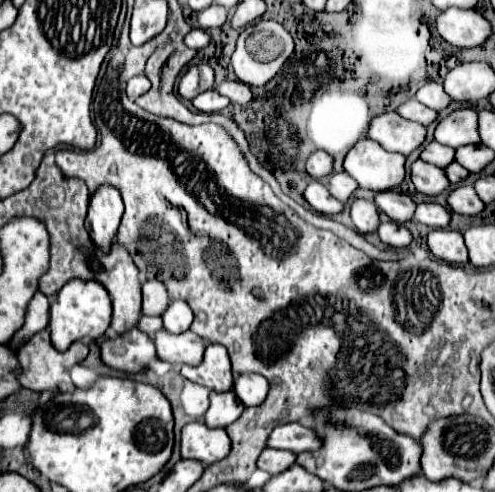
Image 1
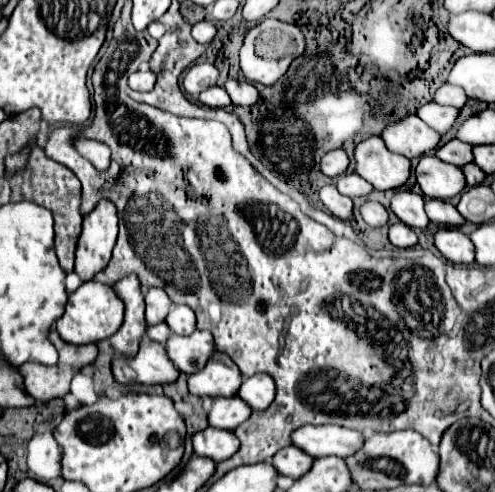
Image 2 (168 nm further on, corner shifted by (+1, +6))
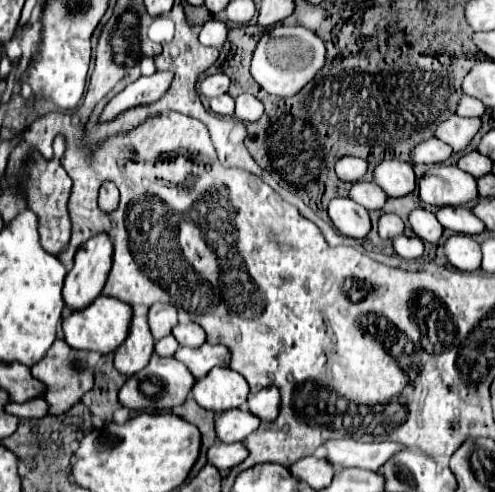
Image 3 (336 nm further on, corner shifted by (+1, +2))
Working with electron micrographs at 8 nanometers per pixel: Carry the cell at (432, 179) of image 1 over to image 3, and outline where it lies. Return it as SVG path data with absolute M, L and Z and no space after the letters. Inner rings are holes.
M451 164L429 166L419 180L419 198L433 206L465 206L479 198L477 180Z

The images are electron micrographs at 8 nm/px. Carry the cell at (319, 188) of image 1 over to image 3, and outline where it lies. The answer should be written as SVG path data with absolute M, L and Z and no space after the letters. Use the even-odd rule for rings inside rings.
M333 198L329 202L329 218L335 228L349 238L365 238L371 230L367 208L353 202L351 198Z

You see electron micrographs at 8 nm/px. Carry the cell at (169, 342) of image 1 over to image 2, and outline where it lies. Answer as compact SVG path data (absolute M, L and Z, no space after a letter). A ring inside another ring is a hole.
M195 330L191 336L171 334L165 342L169 360L181 372L197 372L207 362L207 356L215 350L213 336L207 330Z

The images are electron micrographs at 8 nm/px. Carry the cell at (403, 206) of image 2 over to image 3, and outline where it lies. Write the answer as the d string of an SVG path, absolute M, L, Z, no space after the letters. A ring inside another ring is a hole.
M417 208L411 212L409 216L409 222L411 222L411 228L413 232L425 240L425 242L431 242L431 244L437 244L443 236L443 226L439 224L439 220L435 218L433 212L427 212L423 208Z

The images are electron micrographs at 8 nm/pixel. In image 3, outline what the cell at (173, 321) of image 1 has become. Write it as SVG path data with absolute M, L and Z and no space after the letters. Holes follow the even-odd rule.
M195 322L189 324L177 324L173 328L173 336L181 346L189 346L189 348L199 348L201 344L205 344L207 336L205 330L201 326L197 326Z

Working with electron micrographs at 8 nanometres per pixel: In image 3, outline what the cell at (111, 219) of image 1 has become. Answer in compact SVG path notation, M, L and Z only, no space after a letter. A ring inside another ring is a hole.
M99 234L87 240L75 254L75 264L65 276L63 302L71 312L87 308L95 300L111 270L113 244L107 236Z

